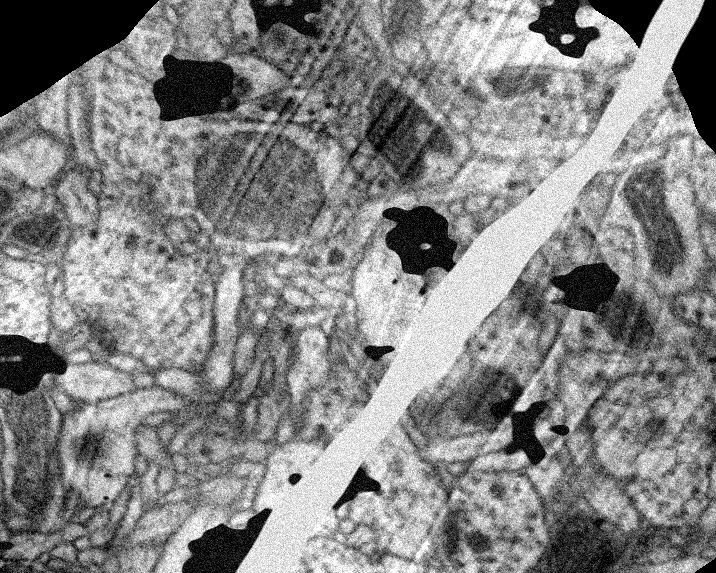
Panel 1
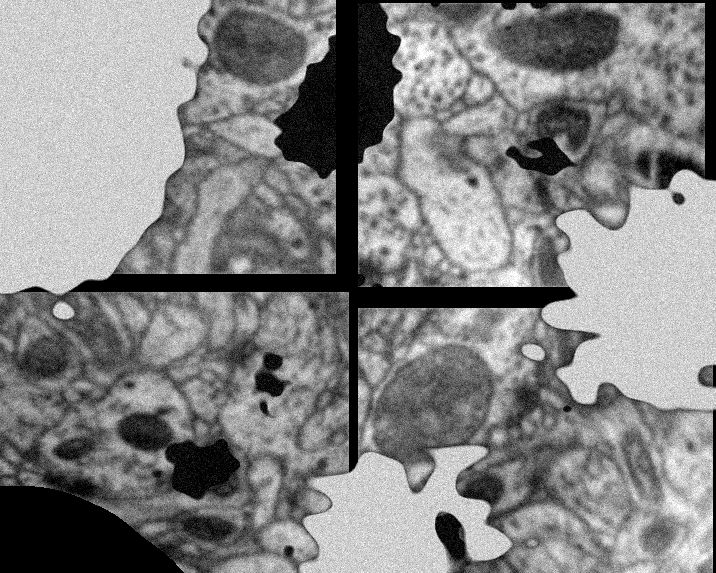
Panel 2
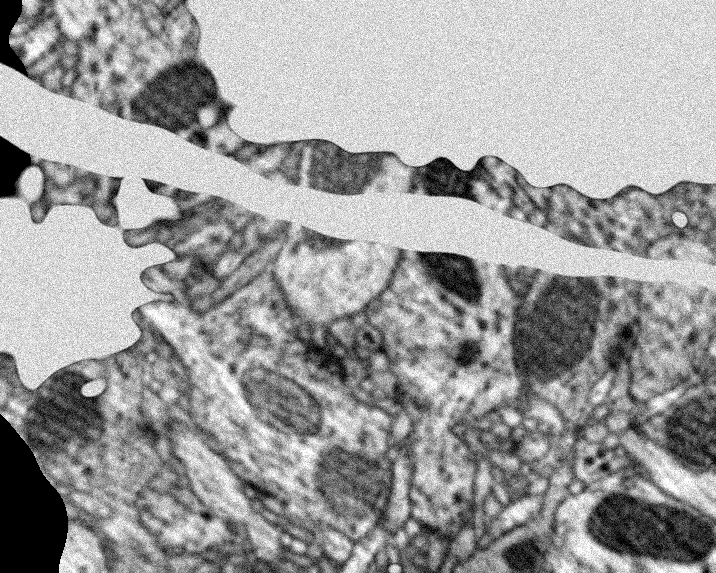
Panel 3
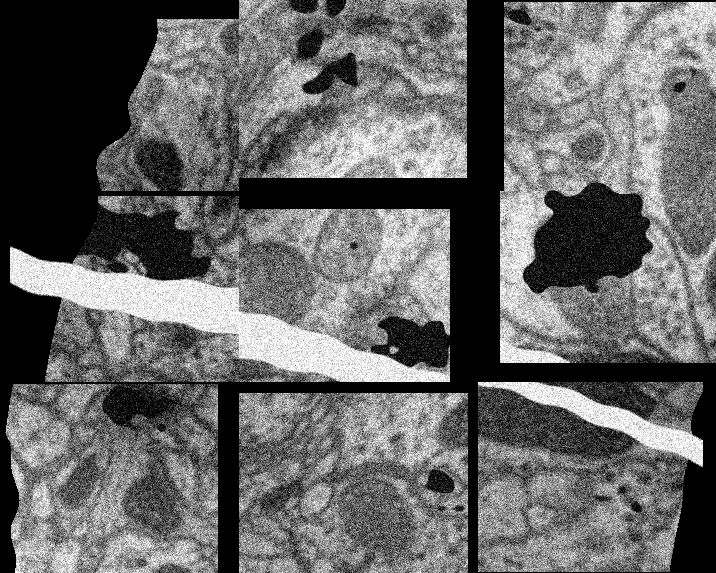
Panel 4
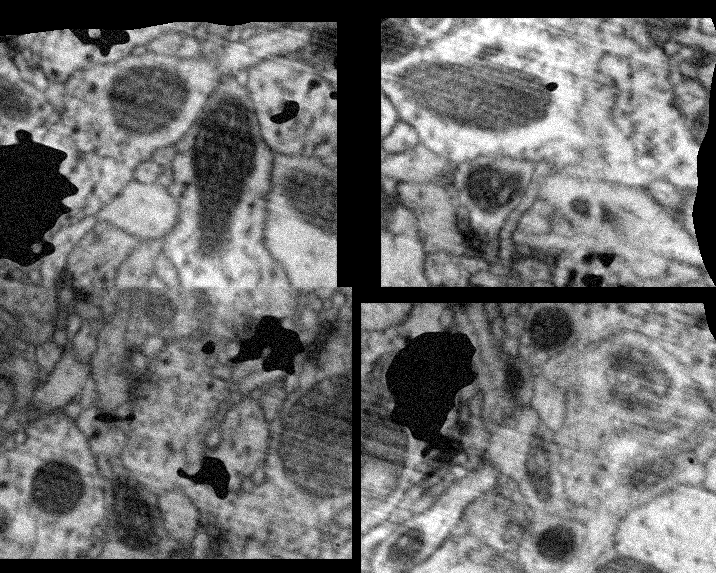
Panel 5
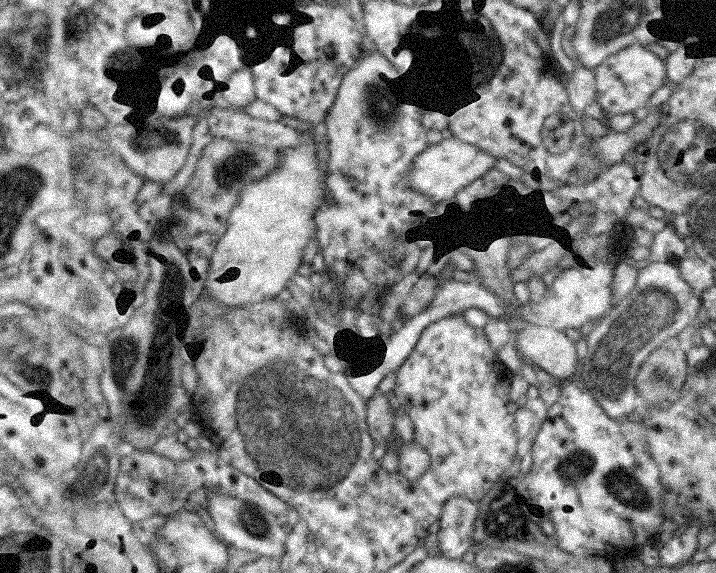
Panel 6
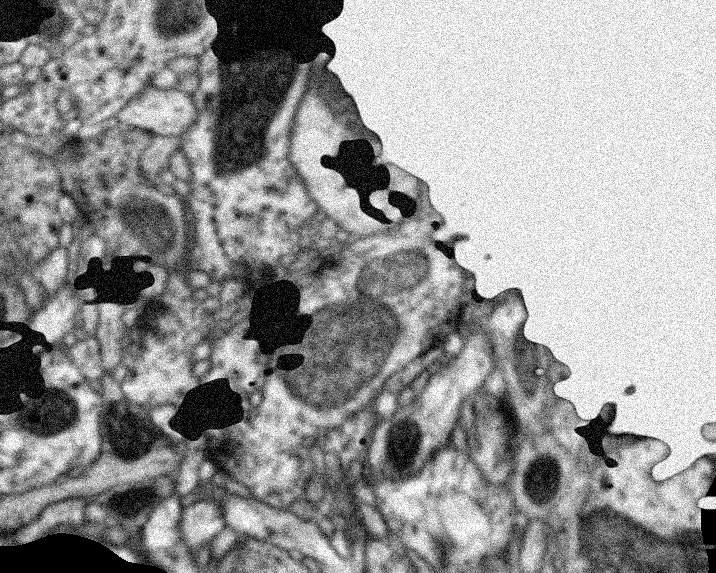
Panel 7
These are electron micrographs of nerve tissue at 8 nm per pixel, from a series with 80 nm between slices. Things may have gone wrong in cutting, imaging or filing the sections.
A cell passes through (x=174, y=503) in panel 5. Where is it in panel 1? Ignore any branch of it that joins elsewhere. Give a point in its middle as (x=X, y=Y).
(x=80, y=206)

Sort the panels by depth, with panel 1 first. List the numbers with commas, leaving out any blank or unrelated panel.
1, 6, 2, 5, 7, 4, 3

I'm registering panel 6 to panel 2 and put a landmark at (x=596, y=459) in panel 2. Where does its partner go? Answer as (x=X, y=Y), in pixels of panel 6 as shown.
(x=141, y=458)

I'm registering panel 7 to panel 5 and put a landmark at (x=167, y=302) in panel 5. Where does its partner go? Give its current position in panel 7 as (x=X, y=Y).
(x=167, y=227)

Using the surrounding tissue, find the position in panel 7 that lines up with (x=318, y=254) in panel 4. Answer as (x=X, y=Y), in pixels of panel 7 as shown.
(x=383, y=295)

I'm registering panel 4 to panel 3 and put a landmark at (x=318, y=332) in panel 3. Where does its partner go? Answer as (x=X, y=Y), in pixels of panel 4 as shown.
(x=415, y=286)

